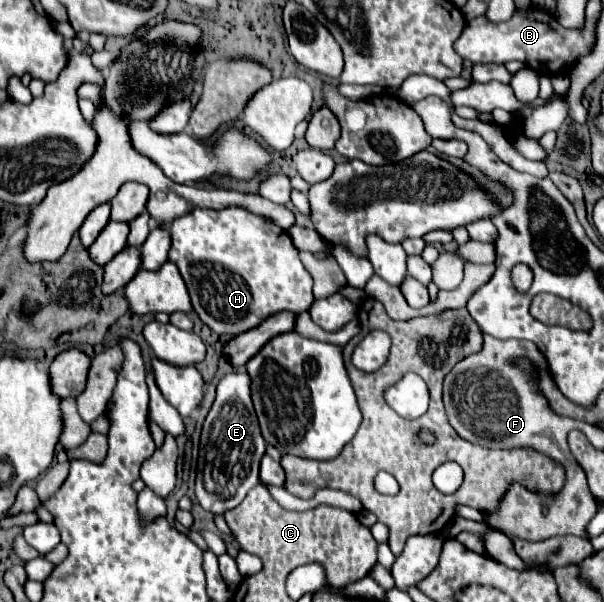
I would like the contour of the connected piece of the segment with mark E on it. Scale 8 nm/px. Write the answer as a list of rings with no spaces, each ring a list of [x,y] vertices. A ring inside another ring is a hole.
[[[247,372],[227,374],[217,386],[217,398],[209,410],[199,446],[195,496],[203,510],[213,514],[225,514],[243,502],[247,492],[259,484],[259,460],[265,454],[265,440],[259,430],[259,422],[249,396]]]

